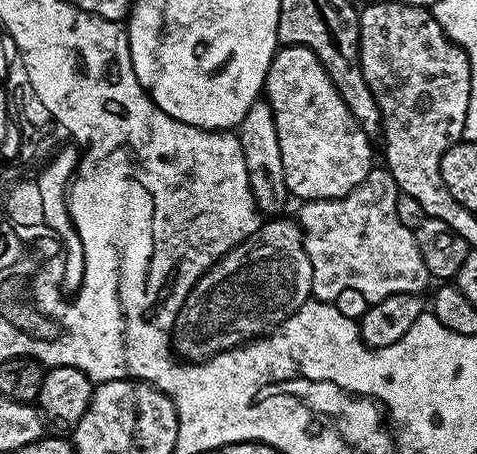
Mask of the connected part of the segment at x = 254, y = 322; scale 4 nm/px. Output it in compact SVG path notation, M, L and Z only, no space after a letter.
M278 216L273 220L263 221L256 232L252 232L240 245L229 250L192 288L192 292L188 292L188 296L182 305L182 310L178 313L178 319L174 322L174 333L172 335L173 349L176 351L179 359L193 363L205 362L208 358L215 358L217 354L223 354L225 350L234 350L237 346L245 346L246 343L253 342L254 339L263 337L267 332L273 331L275 328L281 326L284 320L291 318L305 302L311 301L311 298L312 262L308 260L308 252L304 252L302 227L298 225L297 221L290 219L289 222L286 216Z

